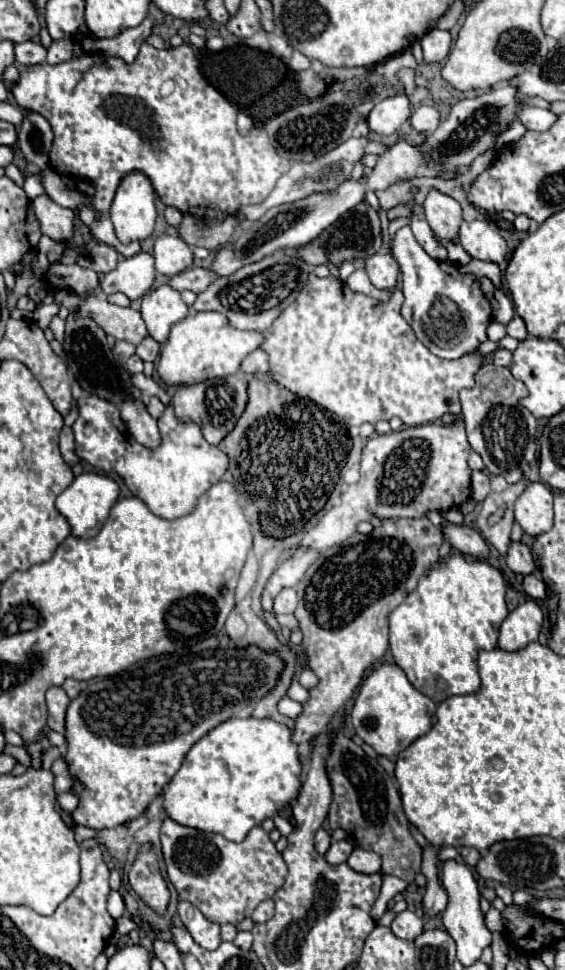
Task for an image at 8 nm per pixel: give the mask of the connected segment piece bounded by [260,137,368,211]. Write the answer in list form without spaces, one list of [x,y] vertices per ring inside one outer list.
[[[352,137],[348,139],[346,143],[338,145],[336,149],[332,149],[332,153],[326,153],[324,157],[320,157],[320,161],[312,161],[312,165],[304,165],[304,163],[294,163],[290,167],[288,173],[284,173],[280,177],[280,181],[276,183],[276,187],[272,189],[272,193],[266,197],[266,201],[260,205],[264,211],[266,209],[272,209],[276,205],[282,205],[282,203],[292,203],[292,201],[298,201],[300,197],[308,197],[308,193],[316,193],[316,191],[328,191],[328,189],[336,189],[342,181],[346,181],[350,177],[350,171],[354,167],[356,161],[362,159],[364,155],[364,147],[366,147],[368,139],[364,137]]]

